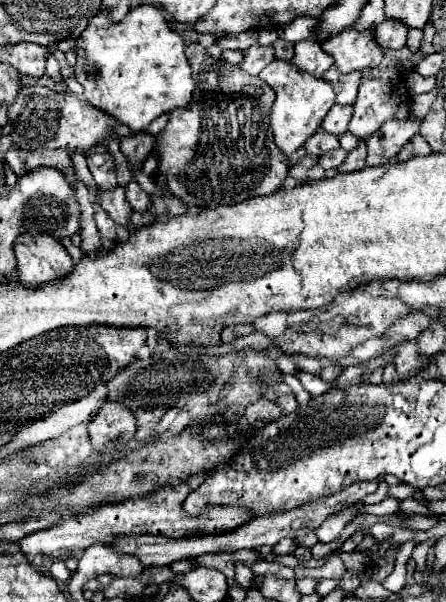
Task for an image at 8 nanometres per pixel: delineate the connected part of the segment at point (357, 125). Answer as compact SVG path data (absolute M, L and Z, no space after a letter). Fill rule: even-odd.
M405 46L399 52L385 52L385 60L379 68L375 68L371 72L361 72L363 78L361 78L357 102L353 104L353 118L349 122L349 132L355 134L361 140L367 140L371 134L375 134L387 120L391 120L391 118L401 120L401 118L407 118L407 114L409 114L409 94L405 90L405 78L395 68L397 60L419 62L421 60L421 50L417 54L413 54Z

